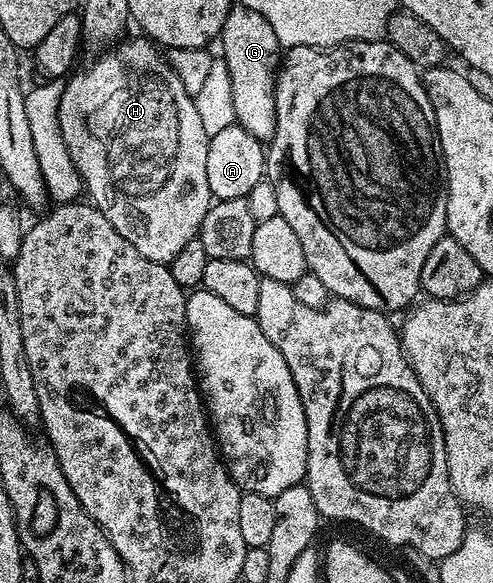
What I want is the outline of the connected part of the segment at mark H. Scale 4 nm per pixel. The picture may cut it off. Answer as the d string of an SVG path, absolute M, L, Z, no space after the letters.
M124 39L122 42L116 43L110 50L104 51L107 53L100 60L93 61L88 68L81 69L82 67L80 67L70 73L64 86L64 93L61 94L60 132L64 136L69 156L75 164L76 170L79 171L82 187L87 196L91 195L88 196L90 203L94 204L97 210L101 210L101 214L105 214L105 218L109 218L109 222L113 222L113 230L117 230L117 234L121 234L121 238L125 238L125 242L129 242L129 246L134 246L138 252L145 254L145 258L149 258L153 262L170 265L171 260L177 258L178 252L189 241L198 237L202 219L205 218L206 212L213 203L209 190L209 178L205 174L205 162L209 154L207 145L209 137L205 134L205 126L201 126L201 117L197 115L194 95L186 92L184 83L171 68L170 59L150 39L142 39Z

